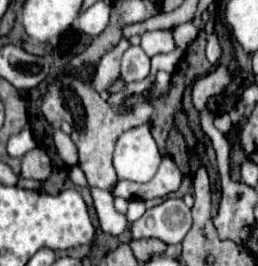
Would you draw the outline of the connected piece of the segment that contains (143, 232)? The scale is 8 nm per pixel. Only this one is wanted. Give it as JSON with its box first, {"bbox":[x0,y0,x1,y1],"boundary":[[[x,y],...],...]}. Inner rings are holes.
{"bbox":[131,198,191,244],"boundary":[[[169,198],[149,208],[131,228],[131,238],[157,238],[165,244],[179,244],[191,230],[191,210],[181,198]]]}

